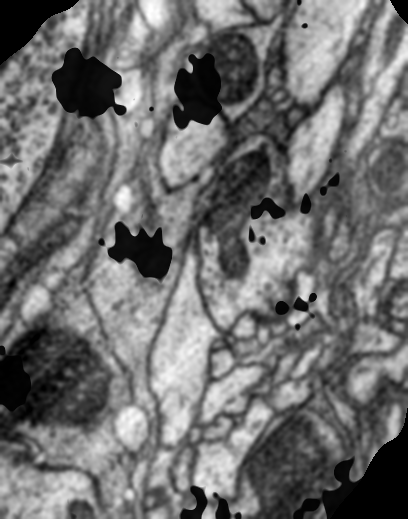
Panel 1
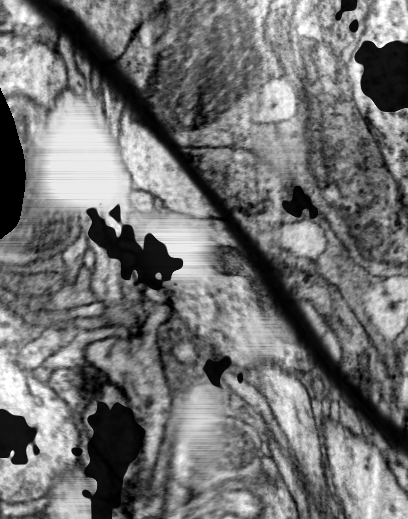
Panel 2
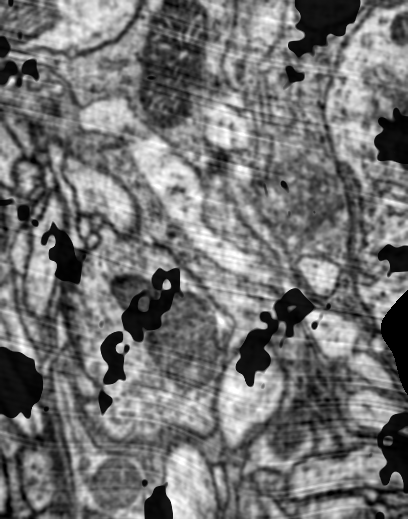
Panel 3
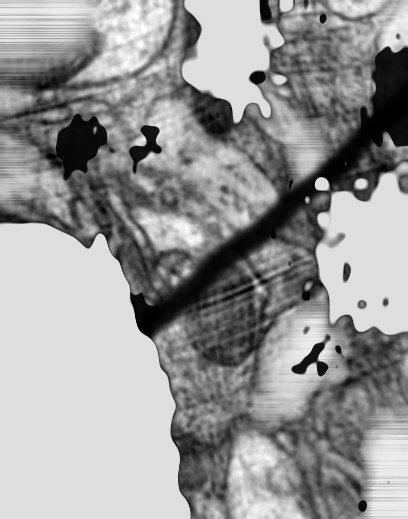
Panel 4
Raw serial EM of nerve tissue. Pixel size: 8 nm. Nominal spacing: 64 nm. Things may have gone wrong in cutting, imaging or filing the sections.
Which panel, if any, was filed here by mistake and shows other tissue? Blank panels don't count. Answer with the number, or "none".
none

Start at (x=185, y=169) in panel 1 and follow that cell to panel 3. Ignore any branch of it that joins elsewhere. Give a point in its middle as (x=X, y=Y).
(x=249, y=395)

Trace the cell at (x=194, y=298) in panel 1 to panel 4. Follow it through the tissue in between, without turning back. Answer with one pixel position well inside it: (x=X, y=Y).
(x=166, y=231)

